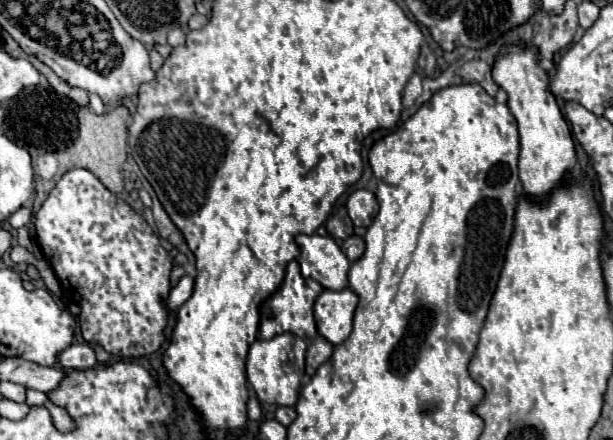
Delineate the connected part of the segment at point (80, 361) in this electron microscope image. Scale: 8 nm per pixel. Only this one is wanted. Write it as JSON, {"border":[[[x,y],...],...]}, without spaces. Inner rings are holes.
{"border":[[[71,344],[59,354],[59,364],[65,370],[87,370],[97,364],[95,352],[89,344]]]}

